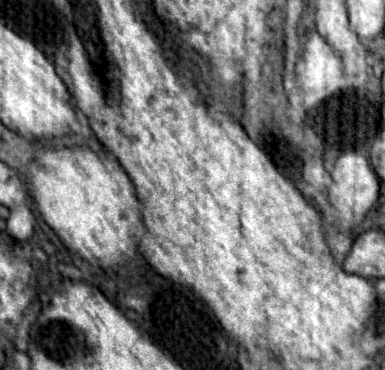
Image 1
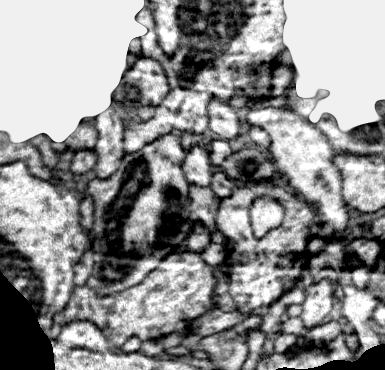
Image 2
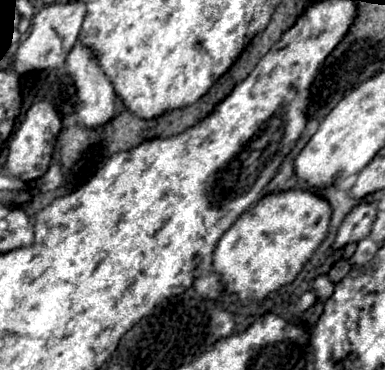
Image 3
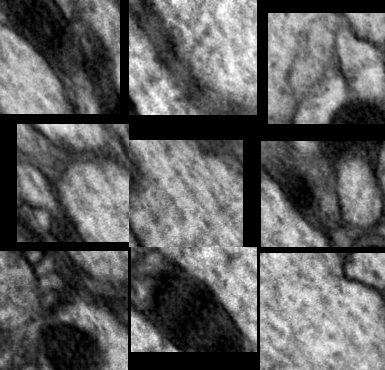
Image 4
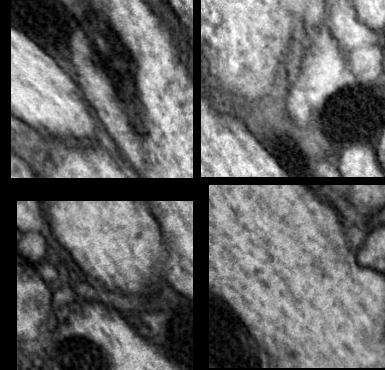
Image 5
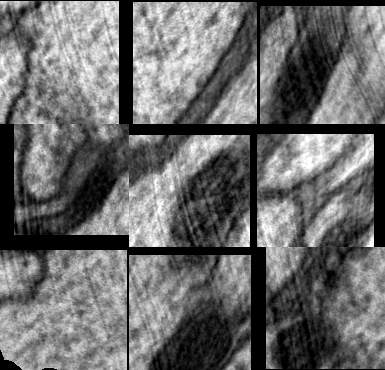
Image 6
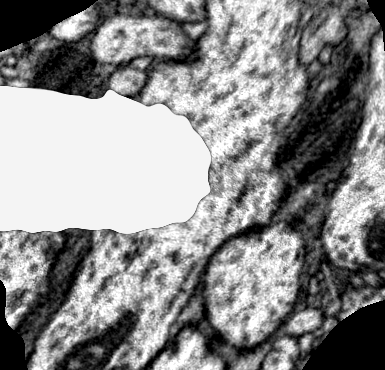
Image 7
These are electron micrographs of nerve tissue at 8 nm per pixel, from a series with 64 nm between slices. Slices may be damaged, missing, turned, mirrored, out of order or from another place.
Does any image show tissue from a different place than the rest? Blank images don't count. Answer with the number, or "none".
2

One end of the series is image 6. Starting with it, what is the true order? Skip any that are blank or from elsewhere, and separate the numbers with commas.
6, 3, 4, 5, 1, 7

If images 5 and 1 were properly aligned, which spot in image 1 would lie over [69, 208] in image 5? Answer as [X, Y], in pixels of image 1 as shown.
[57, 189]

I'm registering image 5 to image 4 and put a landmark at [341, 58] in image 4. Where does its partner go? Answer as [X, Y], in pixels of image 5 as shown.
[339, 40]

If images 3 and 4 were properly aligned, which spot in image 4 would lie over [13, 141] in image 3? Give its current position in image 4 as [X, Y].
[380, 189]

